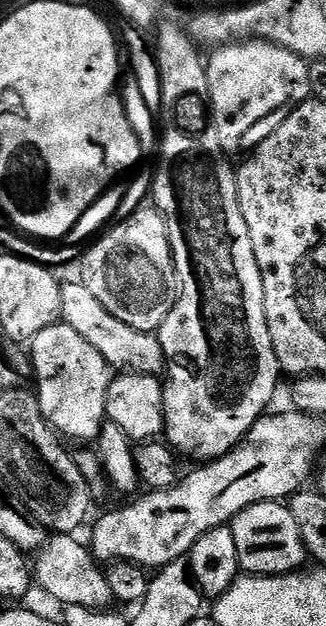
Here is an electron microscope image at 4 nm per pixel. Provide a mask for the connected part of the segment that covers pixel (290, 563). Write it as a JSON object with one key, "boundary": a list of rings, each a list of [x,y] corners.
{"boundary":[[[277,500],[257,502],[241,510],[241,514],[231,519],[229,526],[233,530],[233,542],[237,542],[239,567],[244,573],[252,576],[284,576],[287,572],[300,571],[308,563],[309,557],[303,546],[303,539],[297,530],[297,522],[294,521],[291,509],[286,503]]]}

